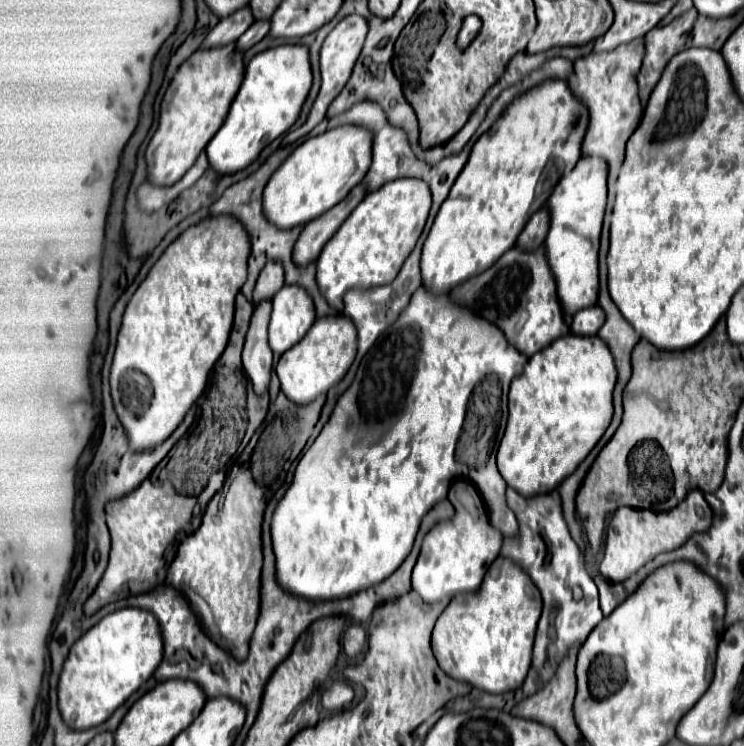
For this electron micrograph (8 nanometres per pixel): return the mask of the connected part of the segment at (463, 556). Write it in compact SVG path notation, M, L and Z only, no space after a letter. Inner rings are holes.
M457 480L449 490L449 500L457 508L455 518L441 522L443 530L433 528L433 534L427 534L421 546L421 554L413 568L411 586L425 602L439 602L443 596L455 596L461 592L475 592L481 586L481 580L489 564L499 556L501 550L501 532L495 530L485 518L485 506L477 488L465 480ZM465 508L477 508L477 514Z

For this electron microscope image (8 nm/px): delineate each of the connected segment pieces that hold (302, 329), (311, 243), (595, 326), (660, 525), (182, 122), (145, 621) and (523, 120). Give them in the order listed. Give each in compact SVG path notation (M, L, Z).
M283 286L273 296L269 322L269 346L275 354L283 354L295 346L315 322L313 300L301 286Z
M357 184L345 200L341 200L337 206L333 206L329 212L325 212L323 216L315 218L313 222L309 222L301 236L297 238L297 244L293 246L293 262L301 268L305 268L305 264L311 264L319 258L325 242L337 232L337 228L343 224L343 220L353 212L353 208L363 200L365 196L365 186Z
M599 306L583 308L581 312L577 312L573 316L571 332L573 334L581 334L581 336L593 336L593 334L599 332L603 322L605 322L605 312Z
M701 490L689 492L689 496L669 512L651 512L651 510L637 510L627 506L617 508L607 528L605 556L599 566L603 578L607 578L609 582L627 580L629 576L633 576L633 572L637 572L657 554L677 550L681 548L681 544L689 540L689 536L697 532L707 532L711 526L711 518L713 518L713 512L705 502Z
M227 44L221 48L197 50L187 58L173 76L159 114L159 126L145 150L147 182L155 186L173 186L195 164L207 142L221 128L229 104L233 102L243 80L243 54Z
M123 608L107 614L87 630L71 648L57 686L59 712L73 730L103 724L145 680L151 678L163 658L163 640L157 620L139 608Z
M549 80L515 98L499 116L499 120L475 142L471 156L461 170L461 176L457 178L457 184L453 184L449 192L451 196L441 204L441 210L423 244L421 278L423 286L429 292L449 292L453 286L485 272L485 268L491 268L509 248L513 248L529 216L541 208L541 204L535 202L535 186L539 182L539 176L551 156L563 154L567 140L573 144L573 132L577 126L581 126L581 112L583 106L571 94L569 86L561 80Z

